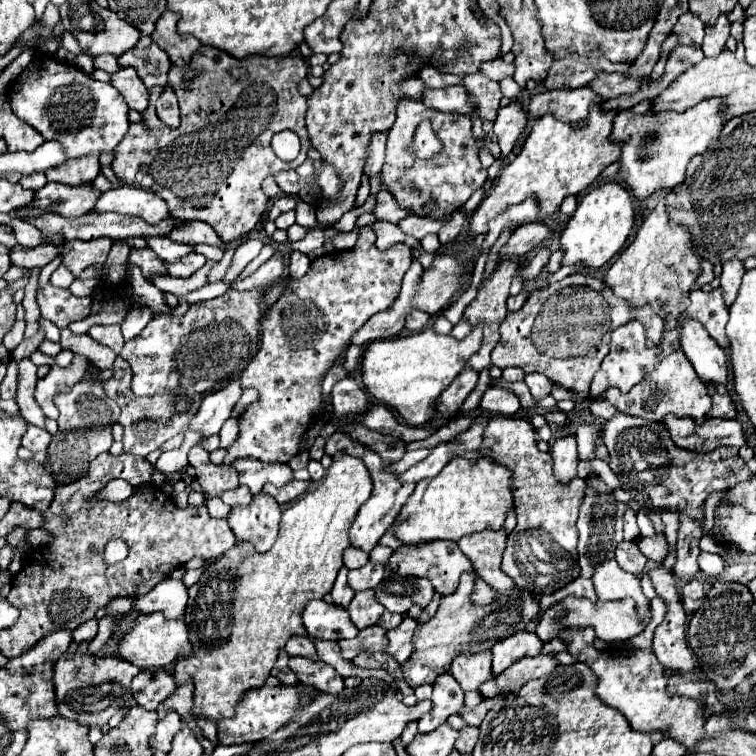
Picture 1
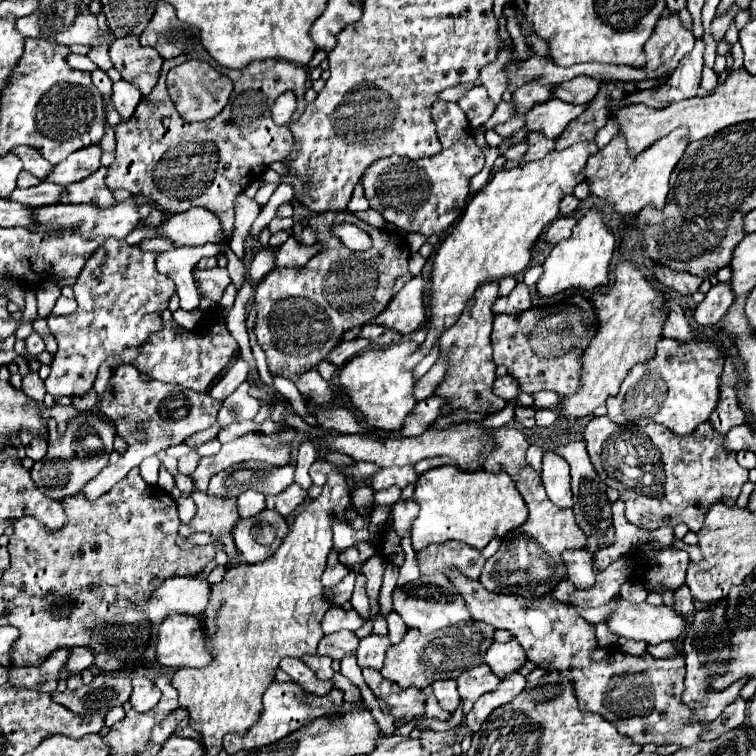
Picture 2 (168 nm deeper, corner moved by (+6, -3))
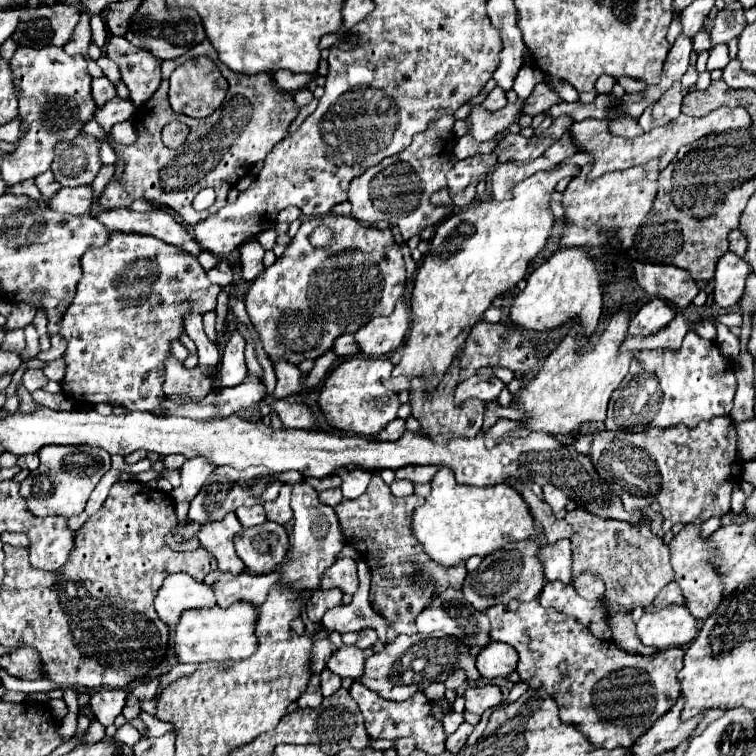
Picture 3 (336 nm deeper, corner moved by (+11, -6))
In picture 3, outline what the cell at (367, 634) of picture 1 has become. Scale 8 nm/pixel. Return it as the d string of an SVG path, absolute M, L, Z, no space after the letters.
M330 637L316 639L316 643L314 643L314 655L312 655L312 673L320 673L326 667L326 663L328 663L328 659L330 659L332 653L334 653L334 649L332 649Z

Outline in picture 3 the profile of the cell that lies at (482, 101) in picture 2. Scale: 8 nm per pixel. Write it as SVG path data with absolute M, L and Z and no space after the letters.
M494 87L494 89L490 91L490 95L486 95L486 99L482 101L480 107L488 109L488 111L498 111L498 109L502 109L504 105L506 105L506 93L504 93L500 87Z

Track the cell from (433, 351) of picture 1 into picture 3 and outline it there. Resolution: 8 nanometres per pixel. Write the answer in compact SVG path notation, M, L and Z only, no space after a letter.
M352 357L336 365L320 391L320 409L328 417L328 423L354 435L376 437L392 419L396 419L400 409L398 395L388 387L392 369L394 363L380 357Z

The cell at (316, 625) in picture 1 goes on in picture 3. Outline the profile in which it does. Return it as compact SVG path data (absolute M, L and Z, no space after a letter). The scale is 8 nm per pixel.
M358 559L358 577L364 585L358 589L358 593L352 597L348 605L338 605L326 611L322 617L322 627L338 633L362 631L372 627L378 631L380 641L386 641L388 621L382 615L376 615L368 601L368 565L364 563L364 559Z

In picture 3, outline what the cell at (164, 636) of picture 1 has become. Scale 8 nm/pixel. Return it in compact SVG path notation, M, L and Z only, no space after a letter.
M234 603L226 609L194 609L184 611L174 627L174 657L178 663L204 663L220 659L246 659L256 651L254 635L256 611L252 603Z

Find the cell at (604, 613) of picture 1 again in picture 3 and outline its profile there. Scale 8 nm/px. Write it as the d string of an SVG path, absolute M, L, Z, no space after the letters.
M668 605L656 613L644 613L636 623L638 639L654 649L682 647L696 637L696 619L682 605Z

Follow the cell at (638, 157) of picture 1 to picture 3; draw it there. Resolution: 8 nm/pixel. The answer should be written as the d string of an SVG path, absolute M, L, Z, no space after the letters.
M648 161L640 167L630 167L626 171L608 173L608 175L602 175L600 179L594 179L594 181L588 179L590 169L592 169L590 165L584 165L580 175L574 177L568 183L566 191L562 193L564 195L562 203L566 207L566 219L568 219L568 223L580 225L580 227L598 225L598 227L604 227L604 229L616 229L618 239L622 241L622 247L626 249L626 247L632 245L636 231L640 229L642 221L650 213L652 203L656 199L660 163Z

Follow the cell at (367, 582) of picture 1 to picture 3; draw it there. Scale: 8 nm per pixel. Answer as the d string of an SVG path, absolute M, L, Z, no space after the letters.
M338 587L336 589L328 589L328 591L322 591L322 589L312 591L312 595L310 595L308 603L306 603L306 615L310 617L310 621L320 623L322 615L328 609L332 609L332 607L336 607L336 605L342 603L342 595L344 593Z

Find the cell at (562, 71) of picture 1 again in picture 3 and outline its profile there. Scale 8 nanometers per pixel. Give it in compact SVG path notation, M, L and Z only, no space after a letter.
M518 99L516 103L508 103L504 109L500 111L484 111L480 107L474 107L470 111L470 135L476 139L476 141L486 141L486 139L492 139L494 135L506 131L522 113L524 109L524 101Z

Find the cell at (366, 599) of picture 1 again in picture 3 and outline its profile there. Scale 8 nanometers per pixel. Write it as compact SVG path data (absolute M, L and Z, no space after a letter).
M340 559L336 561L326 573L324 583L332 583L332 587L340 587L344 593L354 595L358 591L358 571L356 571L356 559Z

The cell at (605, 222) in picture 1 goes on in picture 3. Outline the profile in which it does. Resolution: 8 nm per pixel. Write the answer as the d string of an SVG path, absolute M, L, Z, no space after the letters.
M570 247L556 251L546 263L542 263L530 277L526 289L514 299L510 309L510 319L526 329L542 331L562 325L574 317L584 325L584 335L590 335L602 313L602 279L592 257L586 249Z

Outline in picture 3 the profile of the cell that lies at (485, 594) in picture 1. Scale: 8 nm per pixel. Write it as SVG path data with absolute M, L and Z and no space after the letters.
M512 599L510 603L488 607L482 613L488 615L490 619L492 641L508 643L518 651L520 659L516 671L520 673L522 681L526 681L532 689L544 689L548 695L552 695L560 707L560 719L564 723L578 725L594 747L604 749L614 749L618 745L632 747L632 743L636 743L636 739L640 739L642 735L642 731L636 729L636 715L638 713L664 715L680 695L678 671L682 667L684 657L682 647L670 647L658 651L652 657L632 655L620 649L614 641L608 643L596 639L592 631L586 625L580 625L574 617L568 617L554 609L544 609L538 599L532 599L530 603Z

